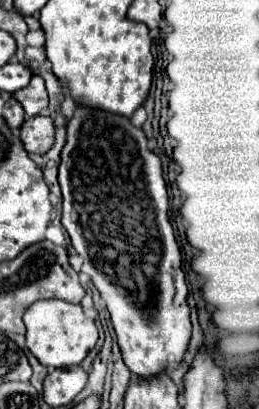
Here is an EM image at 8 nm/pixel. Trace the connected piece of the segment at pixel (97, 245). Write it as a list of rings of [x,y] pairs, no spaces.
[[[77,106],[75,116],[67,122],[67,144],[65,144],[63,152],[61,152],[59,184],[61,184],[61,192],[63,192],[61,224],[65,226],[73,248],[83,258],[81,272],[91,276],[91,282],[95,284],[95,288],[99,290],[101,298],[105,300],[105,306],[107,306],[107,310],[111,314],[111,322],[113,322],[113,328],[115,328],[115,334],[117,334],[117,342],[119,342],[125,366],[129,368],[129,372],[135,378],[155,378],[155,376],[159,376],[159,374],[169,370],[171,360],[175,362],[175,366],[179,366],[183,362],[183,356],[185,356],[187,348],[189,348],[189,338],[191,338],[191,322],[189,322],[189,306],[187,306],[187,284],[185,284],[185,274],[181,270],[181,250],[177,246],[173,226],[169,222],[169,196],[167,196],[167,186],[165,186],[165,180],[163,180],[161,160],[159,160],[157,154],[149,152],[147,138],[143,134],[143,130],[135,128],[129,122],[129,118],[125,118],[125,116]]]

